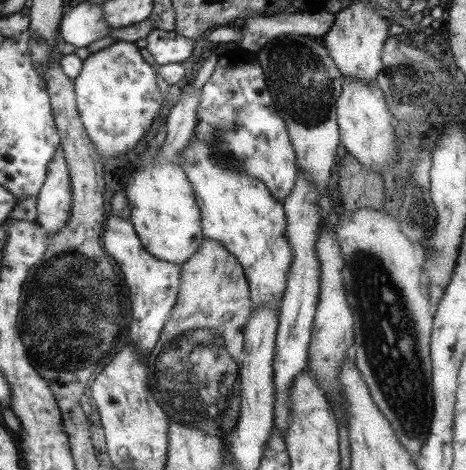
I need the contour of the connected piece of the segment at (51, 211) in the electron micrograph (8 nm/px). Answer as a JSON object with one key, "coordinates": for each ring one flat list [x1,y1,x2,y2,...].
{"coordinates":[[62,149,57,150,51,161,45,184,37,199,37,223,47,234,61,231,71,214,72,186]]}

